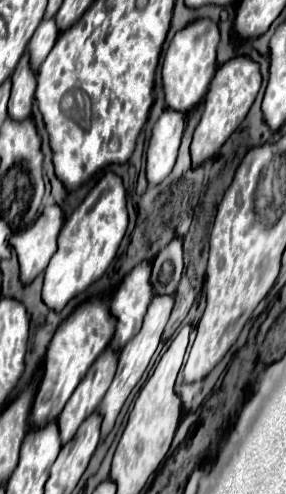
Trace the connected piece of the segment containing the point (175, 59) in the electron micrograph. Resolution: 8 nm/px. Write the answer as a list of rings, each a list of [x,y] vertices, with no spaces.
[[[207,18],[189,24],[187,28],[179,30],[173,36],[163,62],[163,92],[165,92],[167,108],[187,114],[203,100],[209,82],[217,70],[217,62],[215,62],[217,44],[219,44],[219,28],[213,20]]]

